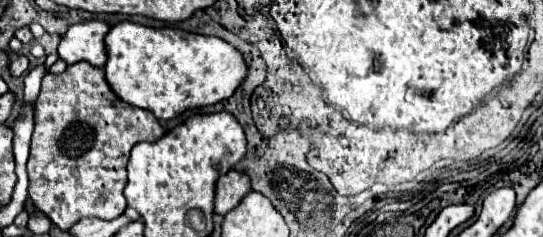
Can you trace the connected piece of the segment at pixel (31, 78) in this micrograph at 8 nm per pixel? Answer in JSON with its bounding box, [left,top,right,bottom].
[23,64,49,106]

